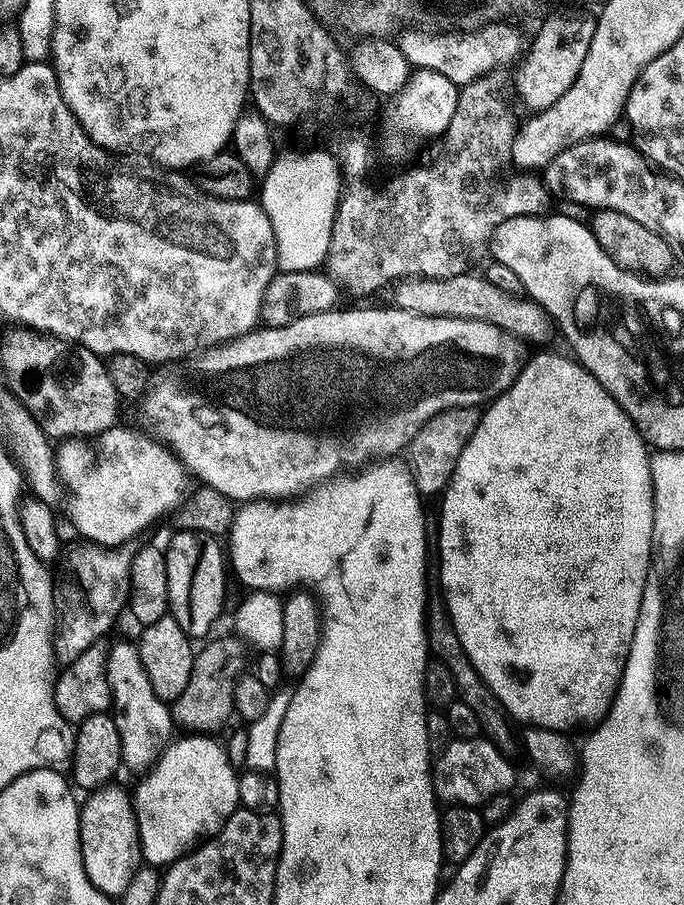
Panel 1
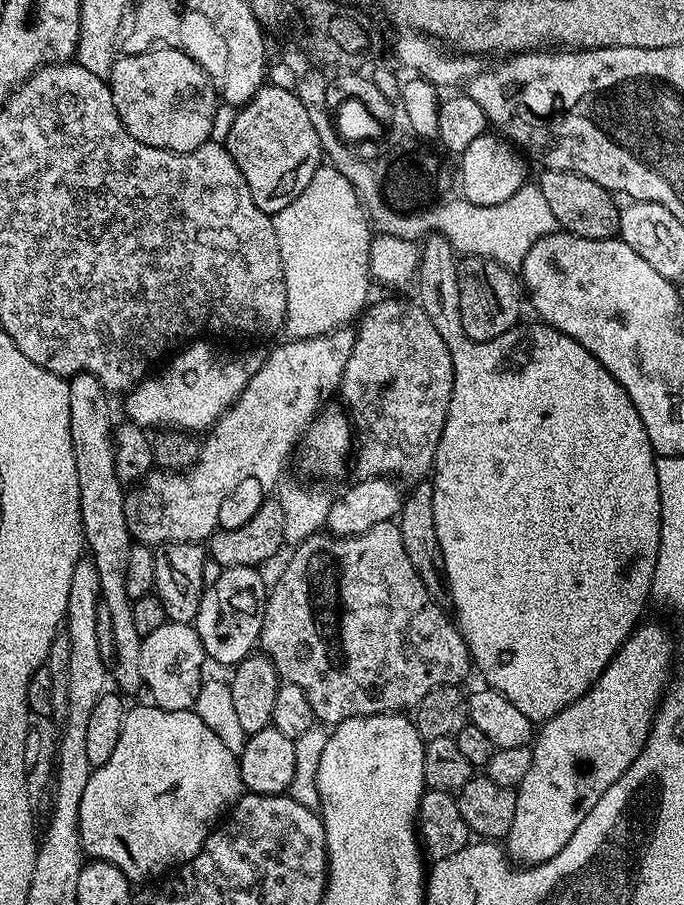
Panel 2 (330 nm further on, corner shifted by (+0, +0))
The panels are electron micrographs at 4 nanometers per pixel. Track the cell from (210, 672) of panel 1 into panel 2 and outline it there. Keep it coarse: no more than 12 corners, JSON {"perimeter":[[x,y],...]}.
{"perimeter":[[387,520],[295,545],[258,648],[313,717],[470,671]]}

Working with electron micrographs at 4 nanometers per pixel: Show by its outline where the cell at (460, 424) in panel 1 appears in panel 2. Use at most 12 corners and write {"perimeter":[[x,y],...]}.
{"perimeter":[[419,303],[359,317],[355,475],[433,471],[452,351]]}

